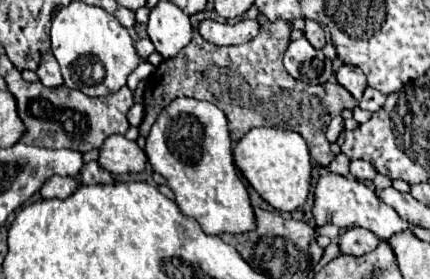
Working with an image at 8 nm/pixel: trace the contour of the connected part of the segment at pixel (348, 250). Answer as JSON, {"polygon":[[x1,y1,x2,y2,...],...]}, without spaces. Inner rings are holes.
{"polygon":[[353,226,347,232,339,234,337,244,339,244,339,252,341,254,363,256,363,254,367,254,367,252,371,252,371,250,377,248,379,238,371,230,367,230,367,228]]}

